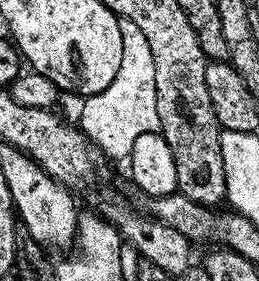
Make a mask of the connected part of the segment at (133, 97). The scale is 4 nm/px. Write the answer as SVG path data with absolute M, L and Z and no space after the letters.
M118 18L117 24L119 33L123 33L123 65L119 65L119 73L115 73L109 90L88 96L82 102L85 104L81 107L79 127L102 155L110 160L125 161L141 135L133 123L157 125L159 113L155 109L155 61L151 61L151 45L147 45L147 37L143 37L143 32L131 21Z

